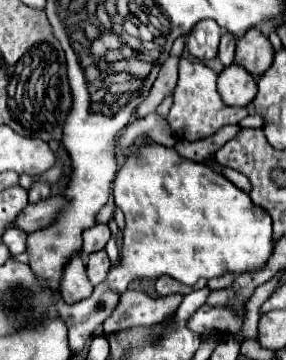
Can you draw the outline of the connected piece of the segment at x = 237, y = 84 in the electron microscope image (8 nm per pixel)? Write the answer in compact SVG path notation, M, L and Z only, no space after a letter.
M231 63L221 71L217 89L225 105L247 107L257 93L257 83L249 71L245 71L241 65Z

